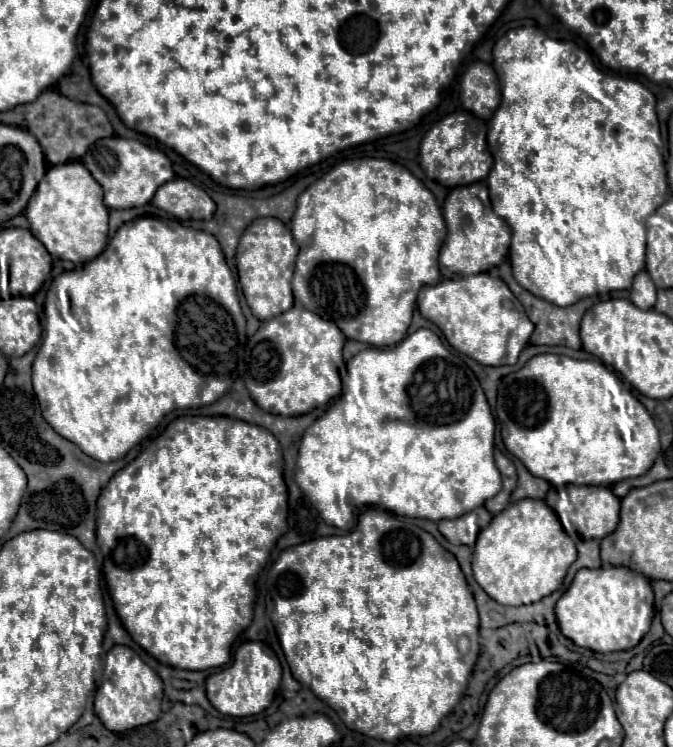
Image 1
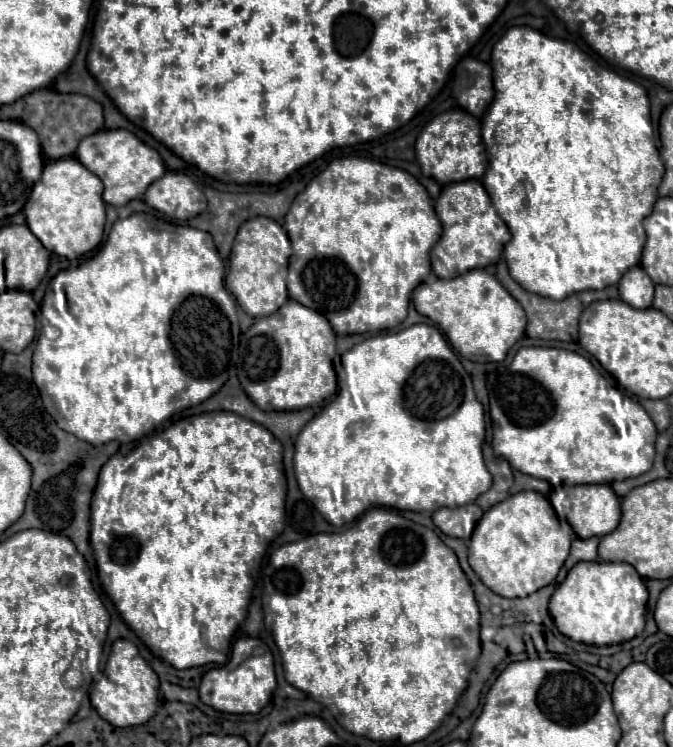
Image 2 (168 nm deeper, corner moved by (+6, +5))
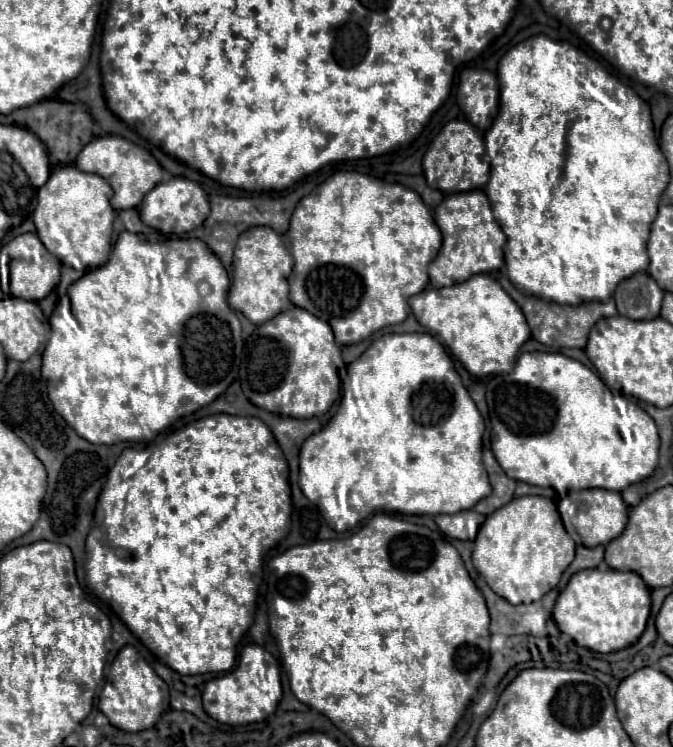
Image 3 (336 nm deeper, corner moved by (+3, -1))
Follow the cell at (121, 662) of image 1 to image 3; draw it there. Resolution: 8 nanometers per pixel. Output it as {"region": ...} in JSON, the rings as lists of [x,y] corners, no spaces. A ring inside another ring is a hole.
{"region":[[[127,645],[121,649],[117,659],[113,661],[107,681],[99,693],[99,709],[105,713],[105,717],[111,721],[111,725],[123,729],[123,731],[145,731],[153,727],[161,715],[161,703],[165,699],[167,685],[165,681],[145,663],[145,659],[139,657],[135,647]]]}

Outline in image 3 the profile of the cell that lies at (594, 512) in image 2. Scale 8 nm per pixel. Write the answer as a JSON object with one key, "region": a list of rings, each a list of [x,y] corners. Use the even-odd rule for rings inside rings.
{"region":[[[606,489],[570,492],[559,501],[558,511],[567,533],[575,541],[575,544],[585,547],[607,545],[617,535],[621,535],[621,531],[627,525],[627,505],[623,503],[619,493]]]}

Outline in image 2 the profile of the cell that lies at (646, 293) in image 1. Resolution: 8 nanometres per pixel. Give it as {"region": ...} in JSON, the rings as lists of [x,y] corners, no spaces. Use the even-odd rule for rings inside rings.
{"region":[[[638,265],[622,275],[622,279],[618,281],[618,293],[624,303],[638,309],[648,309],[654,299],[654,283]]]}

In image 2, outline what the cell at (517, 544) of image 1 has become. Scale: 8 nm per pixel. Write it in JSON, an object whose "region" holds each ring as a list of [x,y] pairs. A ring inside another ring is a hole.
{"region":[[[520,491],[490,507],[469,540],[468,563],[494,593],[514,599],[528,597],[554,583],[570,553],[573,533],[564,533],[550,501],[536,491]]]}

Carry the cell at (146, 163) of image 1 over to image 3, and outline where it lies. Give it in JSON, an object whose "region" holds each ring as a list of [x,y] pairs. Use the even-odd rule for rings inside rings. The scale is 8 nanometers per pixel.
{"region":[[[101,135],[95,137],[91,143],[87,143],[83,147],[83,151],[79,153],[77,161],[75,161],[77,169],[81,171],[89,171],[89,173],[97,173],[101,175],[111,187],[113,187],[113,199],[111,205],[113,209],[131,209],[137,207],[141,203],[141,199],[163,179],[163,169],[157,163],[157,159],[143,147],[117,137],[117,135]]]}

